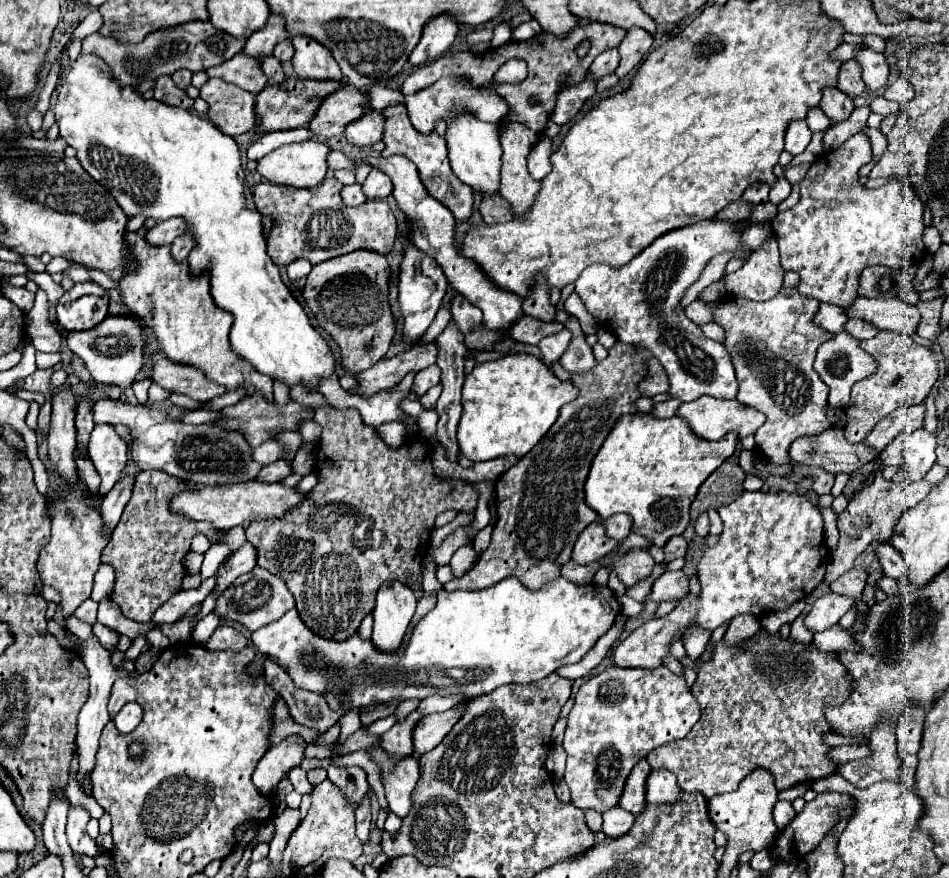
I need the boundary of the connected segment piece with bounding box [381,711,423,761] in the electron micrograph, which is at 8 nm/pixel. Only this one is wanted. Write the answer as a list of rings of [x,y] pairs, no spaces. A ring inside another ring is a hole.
[[[411,711],[403,721],[395,723],[395,727],[383,733],[381,749],[385,749],[393,761],[413,755],[413,729],[421,719],[423,715],[419,711]]]

